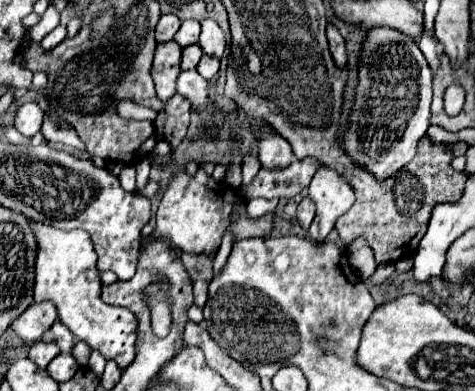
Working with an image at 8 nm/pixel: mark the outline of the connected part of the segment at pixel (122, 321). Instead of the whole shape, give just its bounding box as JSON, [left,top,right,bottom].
[29,221,137,369]

